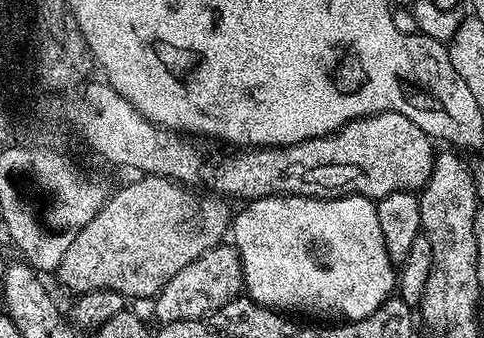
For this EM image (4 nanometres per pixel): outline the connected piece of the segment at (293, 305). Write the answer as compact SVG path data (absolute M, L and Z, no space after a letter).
M267 196L257 200L247 201L240 213L235 213L230 224L230 236L234 241L234 247L240 255L240 265L244 271L244 292L247 299L255 304L261 304L264 308L275 308L277 312L285 314L296 314L301 312L301 317L316 318L312 316L341 316L339 319L344 322L361 320L378 310L382 302L393 295L398 288L398 268L392 263L390 254L386 254L386 242L382 238L382 226L378 226L378 210L375 203L366 196L339 196L333 200L319 200L309 196Z

